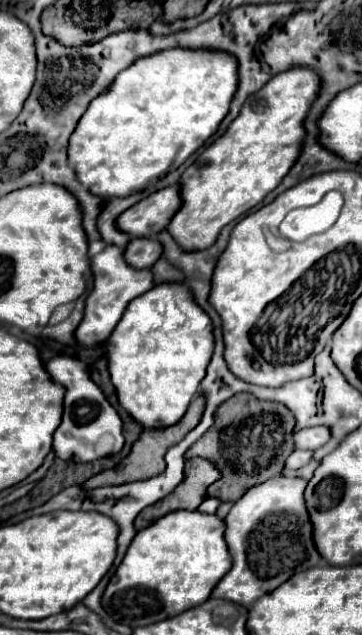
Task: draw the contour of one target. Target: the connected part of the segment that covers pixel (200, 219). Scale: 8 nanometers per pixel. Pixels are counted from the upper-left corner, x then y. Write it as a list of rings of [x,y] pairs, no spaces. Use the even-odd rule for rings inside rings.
[[[305,66],[275,74],[265,88],[261,88],[257,94],[245,100],[243,110],[227,128],[227,132],[221,138],[217,138],[209,148],[205,148],[205,152],[183,172],[179,180],[183,206],[169,224],[169,232],[173,234],[173,238],[179,242],[183,250],[191,252],[191,250],[209,248],[219,236],[219,232],[223,230],[223,226],[243,216],[247,210],[257,206],[271,190],[279,186],[281,178],[293,168],[293,162],[297,162],[301,154],[301,146],[305,138],[303,122],[313,102],[319,98],[321,86],[323,86],[321,74]]]

